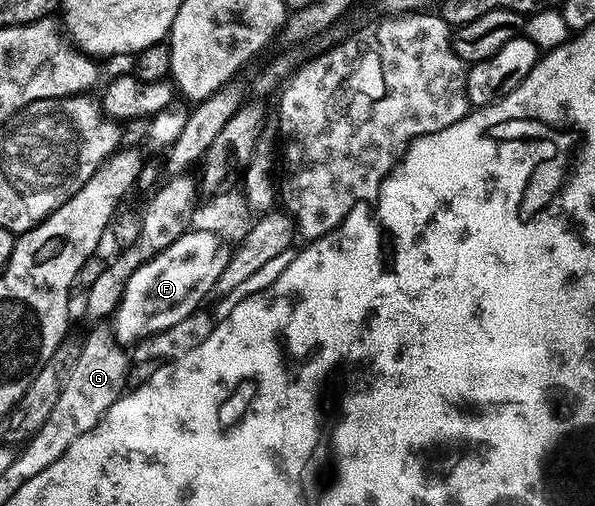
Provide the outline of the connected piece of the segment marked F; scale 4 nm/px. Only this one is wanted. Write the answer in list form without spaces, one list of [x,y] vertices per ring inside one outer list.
[[[189,229],[184,235],[130,277],[114,312],[114,330],[121,344],[135,345],[140,339],[178,325],[182,317],[201,310],[204,298],[216,290],[218,277],[228,264],[229,244],[221,234]]]

